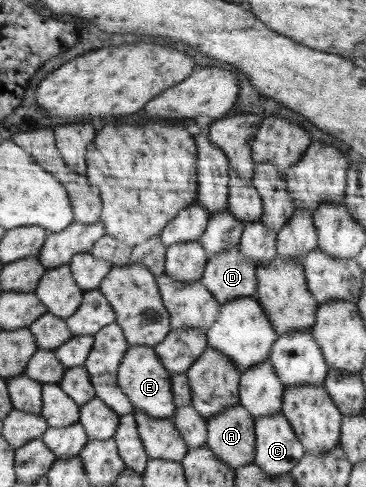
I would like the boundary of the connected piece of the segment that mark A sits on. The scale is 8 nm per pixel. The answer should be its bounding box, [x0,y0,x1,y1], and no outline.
[206,404,256,471]

